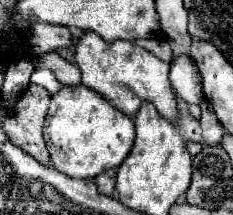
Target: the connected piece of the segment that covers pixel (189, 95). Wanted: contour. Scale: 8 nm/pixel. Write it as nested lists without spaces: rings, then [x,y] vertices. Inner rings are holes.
[[[177,56],[169,70],[169,80],[177,96],[181,96],[187,104],[201,104],[205,100],[201,92],[201,78],[197,66],[189,56]]]

